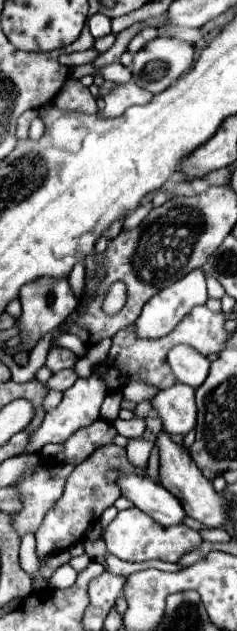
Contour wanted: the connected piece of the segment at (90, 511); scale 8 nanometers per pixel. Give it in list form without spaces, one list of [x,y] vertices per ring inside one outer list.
[[[108,445],[108,447],[104,447],[104,449],[94,451],[90,457],[86,457],[86,459],[72,471],[72,475],[68,477],[68,481],[66,481],[66,485],[64,485],[62,497],[60,497],[58,503],[46,513],[42,527],[36,531],[36,551],[38,551],[38,557],[56,553],[56,551],[54,551],[56,545],[58,545],[60,551],[62,551],[62,549],[68,549],[70,545],[82,541],[84,535],[86,535],[86,529],[102,515],[102,511],[104,511],[106,507],[114,505],[114,501],[120,497],[120,489],[118,489],[118,483],[108,483],[108,481],[106,481],[106,471],[112,469],[112,467],[118,467],[120,475],[124,475],[124,473],[144,475],[142,469],[134,467],[134,465],[128,461],[126,449],[122,449],[122,447],[118,447],[118,445]]]

